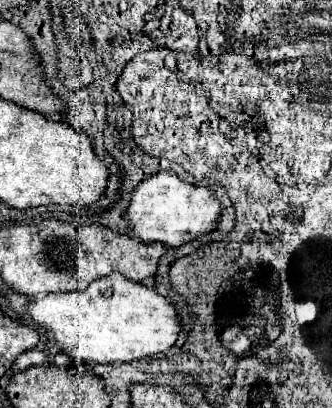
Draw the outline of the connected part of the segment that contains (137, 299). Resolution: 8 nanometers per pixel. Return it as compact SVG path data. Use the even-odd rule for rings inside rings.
M122 274L94 280L84 292L48 294L32 300L28 312L36 324L54 332L62 352L80 362L94 364L112 364L118 360L134 362L166 352L176 344L178 334L182 332L172 300L160 296L152 288L124 278Z

